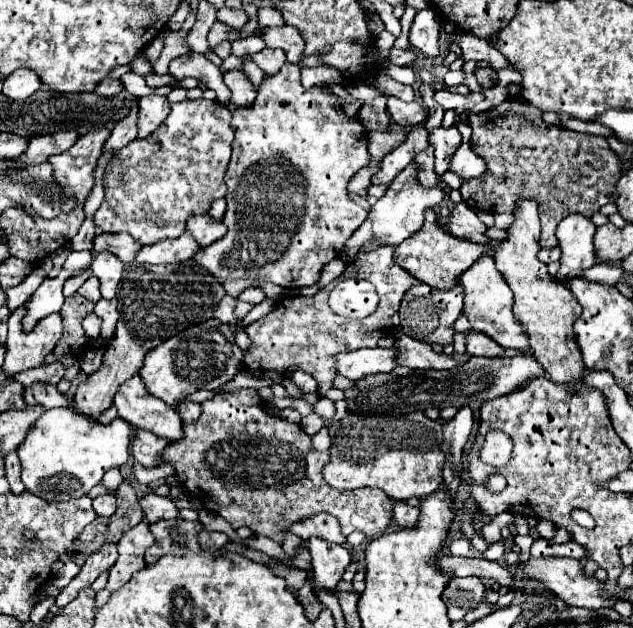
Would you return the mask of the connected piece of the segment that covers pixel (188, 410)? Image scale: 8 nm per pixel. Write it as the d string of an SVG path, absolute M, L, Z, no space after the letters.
M183 402L183 404L177 408L177 412L179 412L183 424L191 424L191 422L195 422L195 420L199 418L201 406L195 404L195 402Z

